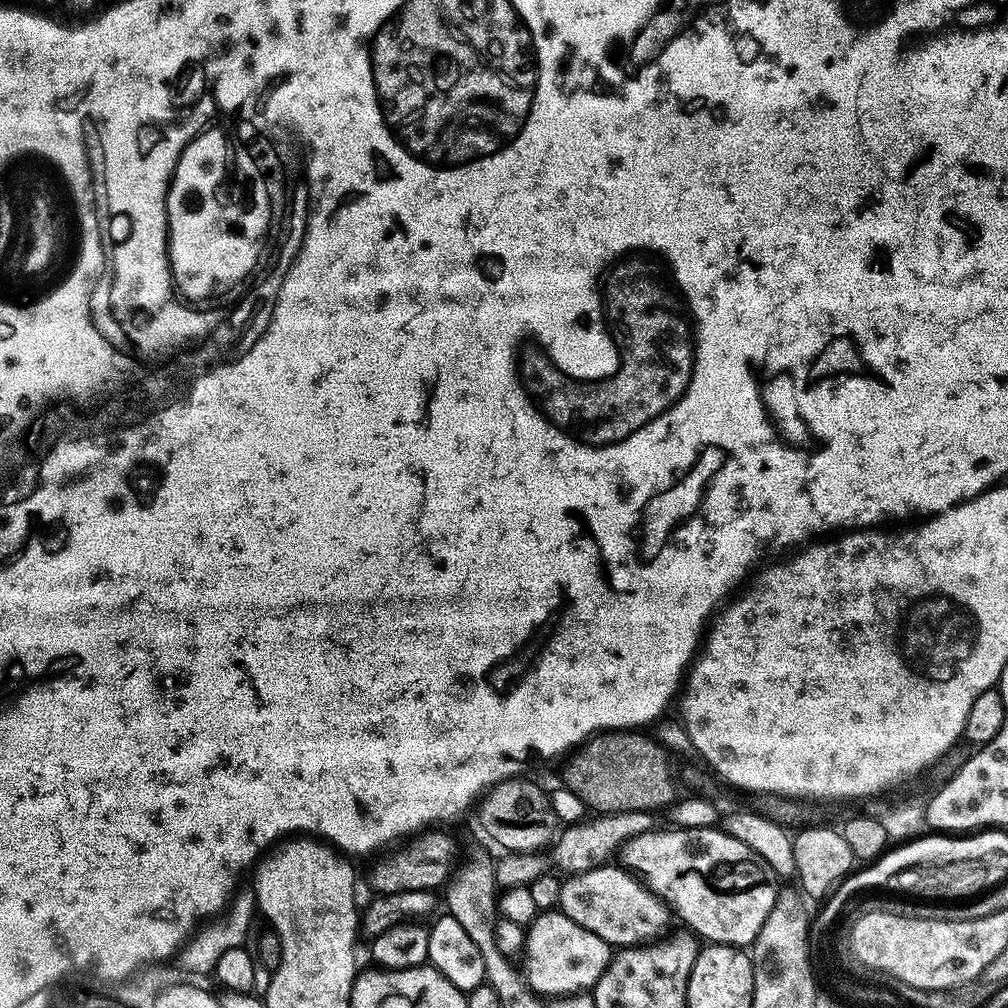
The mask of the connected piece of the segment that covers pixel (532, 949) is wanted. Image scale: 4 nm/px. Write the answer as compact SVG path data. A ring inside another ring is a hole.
M544 910L527 925L522 975L533 992L544 998L580 994L595 988L613 955L613 945L598 938L598 934L590 934L590 930L578 926L574 918L566 918L566 914L559 910Z

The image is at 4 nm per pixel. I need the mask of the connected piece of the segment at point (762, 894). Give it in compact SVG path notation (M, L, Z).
M713 826L710 828L674 828L669 827L668 832L659 832L653 830L651 832L643 832L637 836L632 836L625 841L618 849L618 864L619 867L625 868L626 871L632 873L637 880L641 880L643 884L653 892L660 900L663 900L668 905L669 909L681 920L685 929L691 930L701 941L711 942L713 944L731 944L733 946L751 946L755 939L758 938L758 932L762 929L762 924L766 920L770 910L773 909L776 895L778 893L778 877L775 870L771 868L766 860L760 857L746 842L740 842L736 838L732 838L730 834L721 831L719 827Z

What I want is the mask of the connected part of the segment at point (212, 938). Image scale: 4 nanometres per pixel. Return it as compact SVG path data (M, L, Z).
M250 884L239 887L234 894L234 908L236 916L232 922L228 920L212 920L204 928L199 927L190 937L189 940L177 951L173 957L172 966L161 965L152 974L152 980L155 987L168 987L169 984L194 985L196 988L208 988L212 980L211 976L215 971L218 958L228 949L241 947L246 941L246 934L252 922L252 916L256 914L256 892Z

